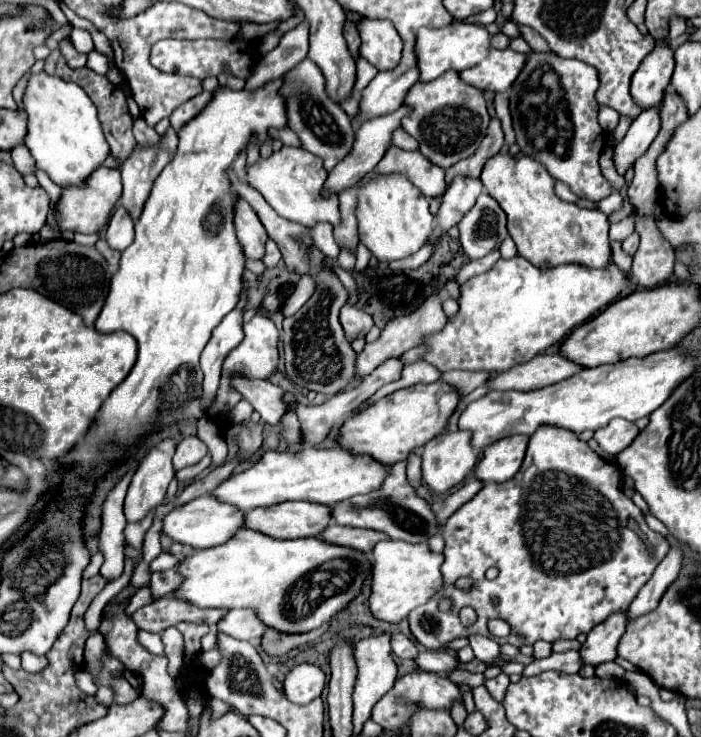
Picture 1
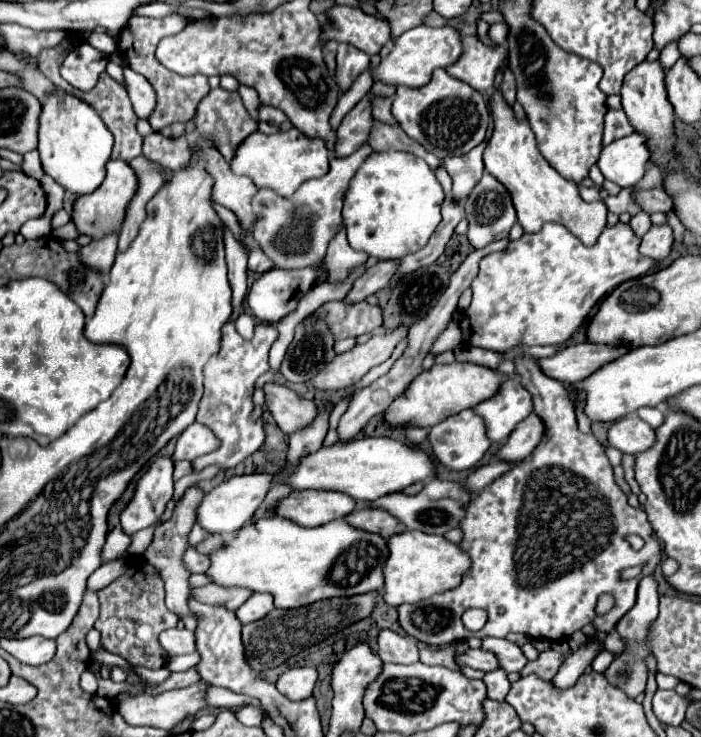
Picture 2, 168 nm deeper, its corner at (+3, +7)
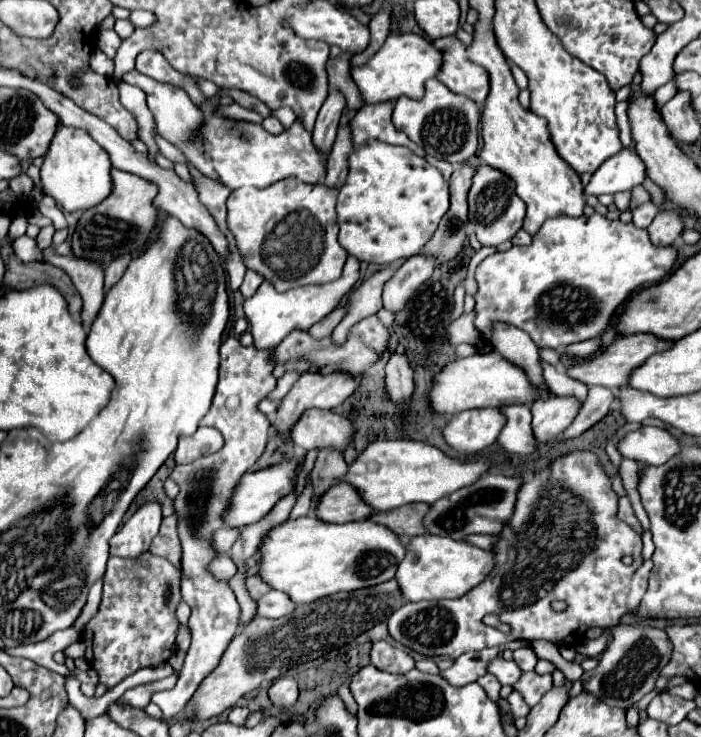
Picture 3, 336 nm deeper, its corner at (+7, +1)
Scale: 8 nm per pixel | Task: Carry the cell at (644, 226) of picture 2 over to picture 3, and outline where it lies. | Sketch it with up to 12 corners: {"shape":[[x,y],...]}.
{"shape":[[650,203],[634,209],[634,225],[646,229],[658,209]]}

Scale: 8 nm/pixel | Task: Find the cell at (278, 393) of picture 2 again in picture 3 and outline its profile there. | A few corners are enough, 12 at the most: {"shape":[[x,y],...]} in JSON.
{"shape":[[306,409],[290,431],[304,451],[346,449],[354,427],[346,417]]}

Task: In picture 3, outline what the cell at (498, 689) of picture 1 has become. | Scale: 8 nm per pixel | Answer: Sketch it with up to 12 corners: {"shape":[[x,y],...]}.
{"shape":[[490,673],[476,683],[486,691],[494,703],[500,697],[500,683]]}

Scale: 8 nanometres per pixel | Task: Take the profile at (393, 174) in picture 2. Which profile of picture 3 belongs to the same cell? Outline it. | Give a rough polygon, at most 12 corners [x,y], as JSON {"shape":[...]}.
{"shape":[[356,147],[340,245],[390,265],[420,253],[450,205],[410,149]]}

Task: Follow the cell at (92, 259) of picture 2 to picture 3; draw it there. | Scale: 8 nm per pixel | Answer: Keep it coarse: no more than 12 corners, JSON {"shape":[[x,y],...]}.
{"shape":[[44,251],[78,289],[88,327],[104,301],[104,265]]}

